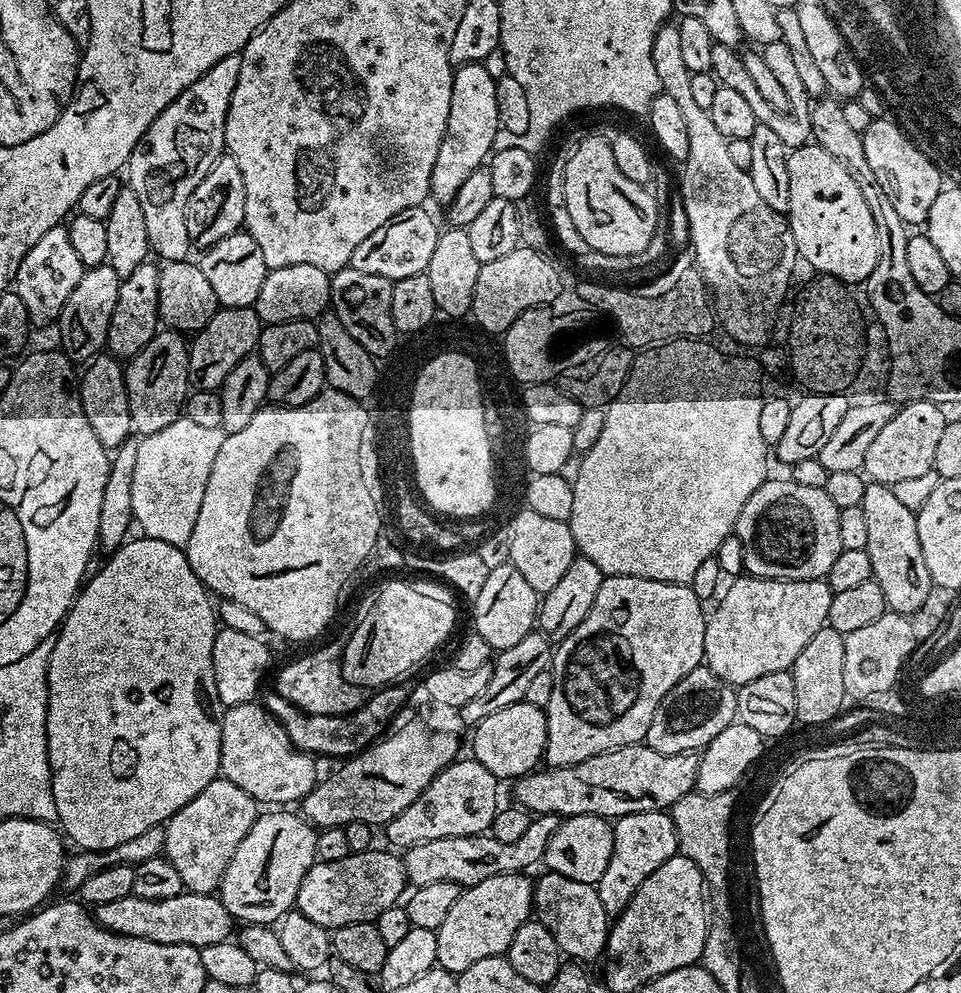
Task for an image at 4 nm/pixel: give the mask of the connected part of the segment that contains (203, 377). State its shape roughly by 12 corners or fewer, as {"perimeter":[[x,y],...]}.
{"perimeter":[[217,307],[191,337],[188,383],[217,391],[253,355],[255,307]]}

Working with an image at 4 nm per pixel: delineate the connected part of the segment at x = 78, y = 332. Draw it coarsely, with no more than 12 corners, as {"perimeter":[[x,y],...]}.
{"perimeter":[[85,268],[58,327],[65,356],[105,351],[122,277]]}

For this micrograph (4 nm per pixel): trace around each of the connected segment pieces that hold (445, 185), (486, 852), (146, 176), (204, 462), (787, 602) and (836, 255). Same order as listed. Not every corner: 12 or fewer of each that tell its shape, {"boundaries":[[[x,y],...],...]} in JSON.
{"boundaries":[[[483,62],[452,74],[431,199],[452,203],[501,135]],[[540,814],[518,842],[434,838],[403,853],[409,885],[471,886],[543,861],[561,817]],[[239,55],[146,130],[126,165],[151,255],[189,259],[186,206],[225,155]],[[181,416],[139,439],[132,519],[187,549],[225,435]],[[745,574],[704,626],[739,686],[789,671],[828,623],[827,579]],[[809,142],[789,151],[797,257],[845,285],[880,257],[854,178]]]}

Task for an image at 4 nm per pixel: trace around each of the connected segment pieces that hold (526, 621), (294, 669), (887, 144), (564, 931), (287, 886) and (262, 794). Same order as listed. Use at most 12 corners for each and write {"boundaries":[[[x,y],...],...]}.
{"boundaries":[[[511,562],[489,570],[474,631],[503,650],[538,624],[538,594]],[[344,640],[292,660],[274,691],[310,714],[350,714],[369,689],[340,665]],[[892,118],[862,146],[898,218],[923,225],[942,173]],[[545,871],[534,916],[576,962],[599,961],[610,913],[594,884]],[[264,810],[218,895],[233,921],[275,925],[317,863],[317,829]],[[263,703],[227,709],[220,776],[261,805],[318,782]]]}

